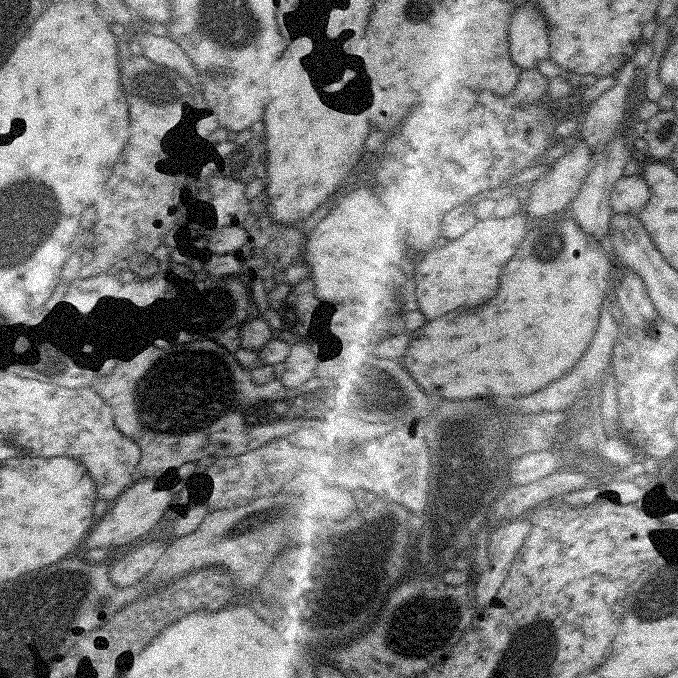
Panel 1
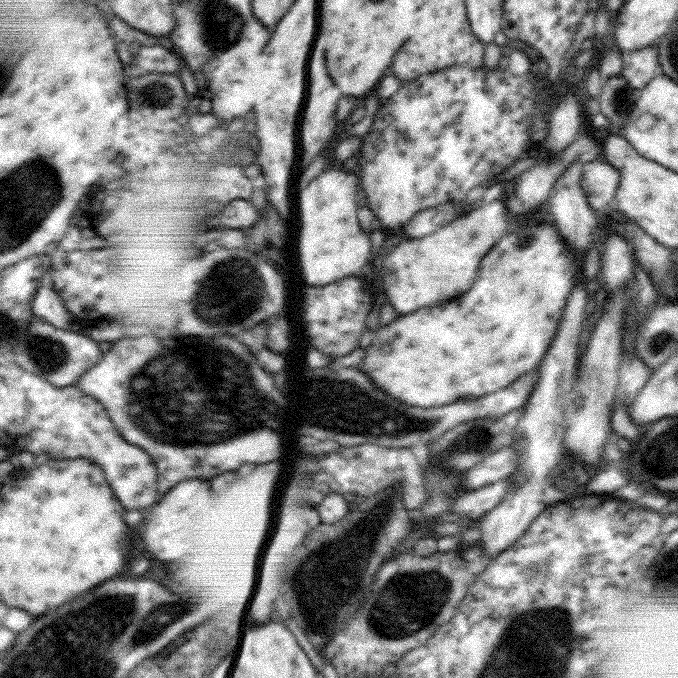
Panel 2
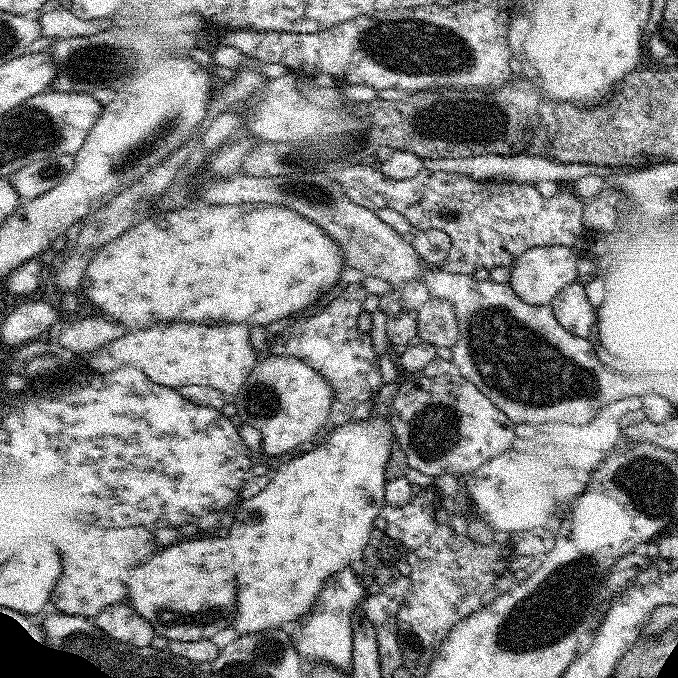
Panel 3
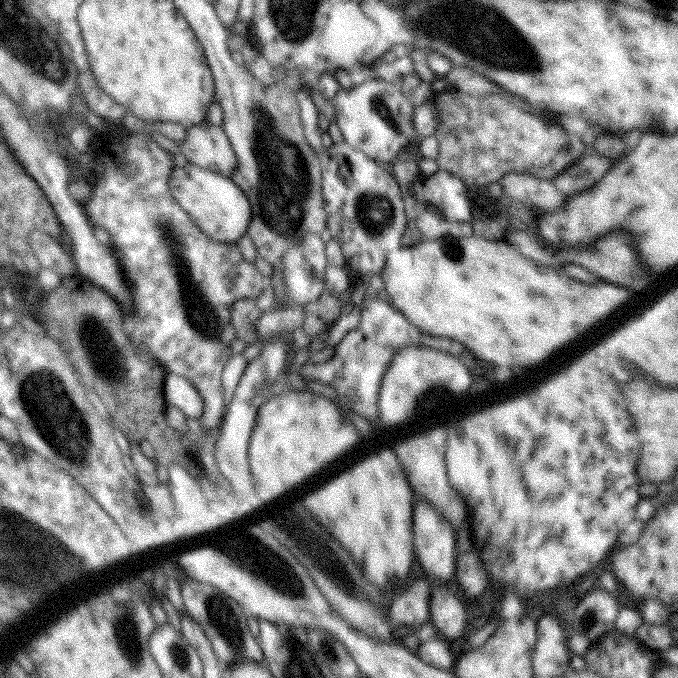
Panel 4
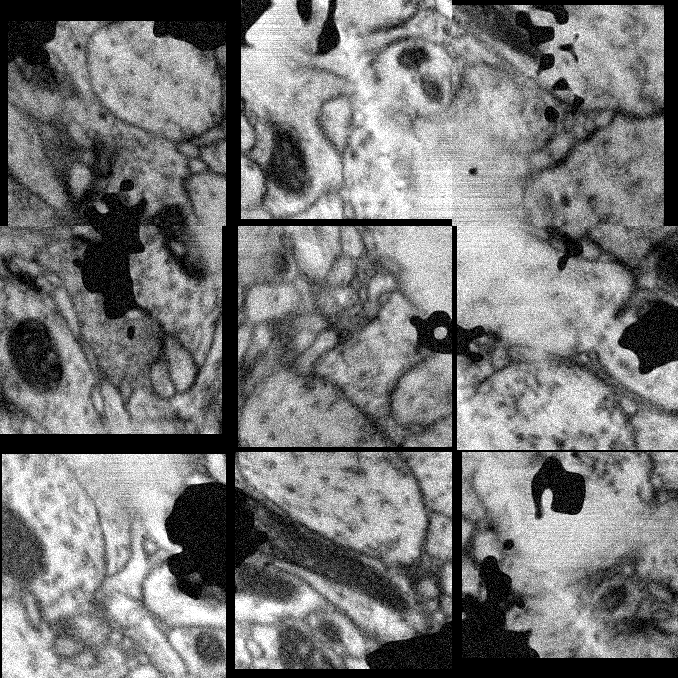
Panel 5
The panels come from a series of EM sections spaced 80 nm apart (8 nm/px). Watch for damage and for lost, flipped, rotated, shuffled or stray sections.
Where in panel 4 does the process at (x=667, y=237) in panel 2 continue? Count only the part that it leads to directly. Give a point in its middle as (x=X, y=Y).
(x=499, y=668)

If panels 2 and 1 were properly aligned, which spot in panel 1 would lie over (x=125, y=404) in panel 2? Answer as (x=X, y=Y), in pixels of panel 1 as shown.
(x=122, y=406)

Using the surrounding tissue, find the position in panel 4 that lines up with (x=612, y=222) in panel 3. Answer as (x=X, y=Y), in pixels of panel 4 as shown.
(x=98, y=147)

